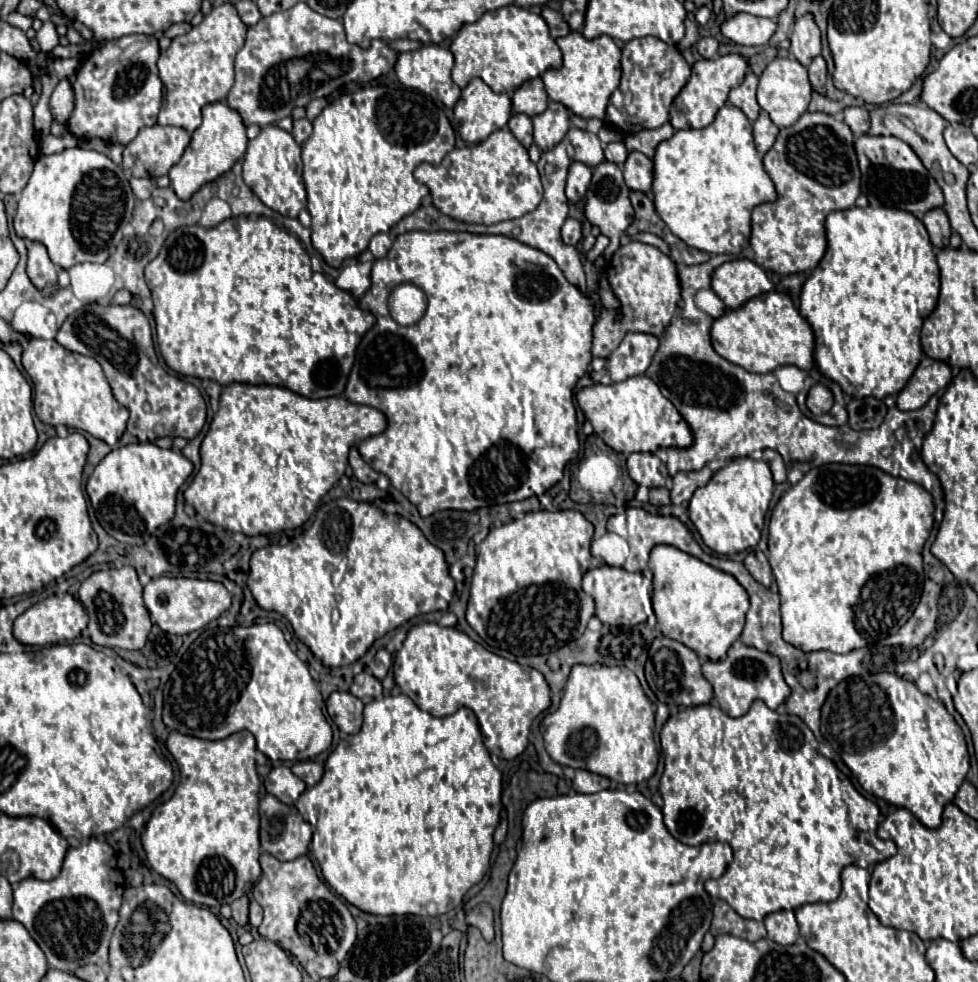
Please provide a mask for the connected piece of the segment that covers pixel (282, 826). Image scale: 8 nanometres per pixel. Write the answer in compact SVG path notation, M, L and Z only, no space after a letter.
M267 794L259 804L259 814L261 852L267 852L281 862L307 854L313 828L303 820L295 806L287 806Z

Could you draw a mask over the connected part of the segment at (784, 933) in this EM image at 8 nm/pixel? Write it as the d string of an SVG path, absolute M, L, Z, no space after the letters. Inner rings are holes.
M779 910L779 912L767 914L765 928L767 928L767 936L783 946L789 946L799 938L799 926L791 910Z

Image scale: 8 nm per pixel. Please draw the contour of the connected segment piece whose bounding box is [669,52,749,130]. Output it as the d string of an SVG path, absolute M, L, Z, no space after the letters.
M725 54L715 58L701 58L691 66L691 76L683 90L675 96L671 104L671 126L675 130L681 128L705 128L715 120L719 108L727 102L727 94L733 86L739 86L749 72L749 62L743 54Z

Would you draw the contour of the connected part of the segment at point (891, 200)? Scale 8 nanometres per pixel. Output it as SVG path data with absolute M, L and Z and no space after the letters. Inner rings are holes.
M859 136L855 138L855 154L859 160L861 170L861 192L867 196L873 194L879 198L879 202L887 208L899 208L905 212L915 214L917 218L927 212L927 208L943 206L943 192L933 180L933 176L927 172L927 168L921 164L919 156L911 150L909 144L895 136Z

